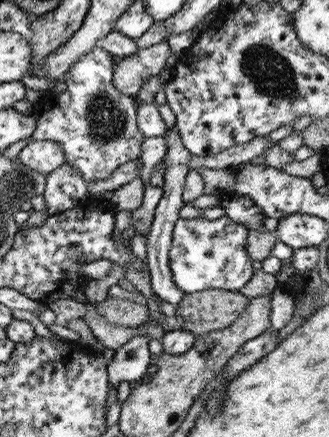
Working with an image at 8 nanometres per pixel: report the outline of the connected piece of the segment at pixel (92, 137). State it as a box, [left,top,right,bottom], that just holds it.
[31,44,143,183]

